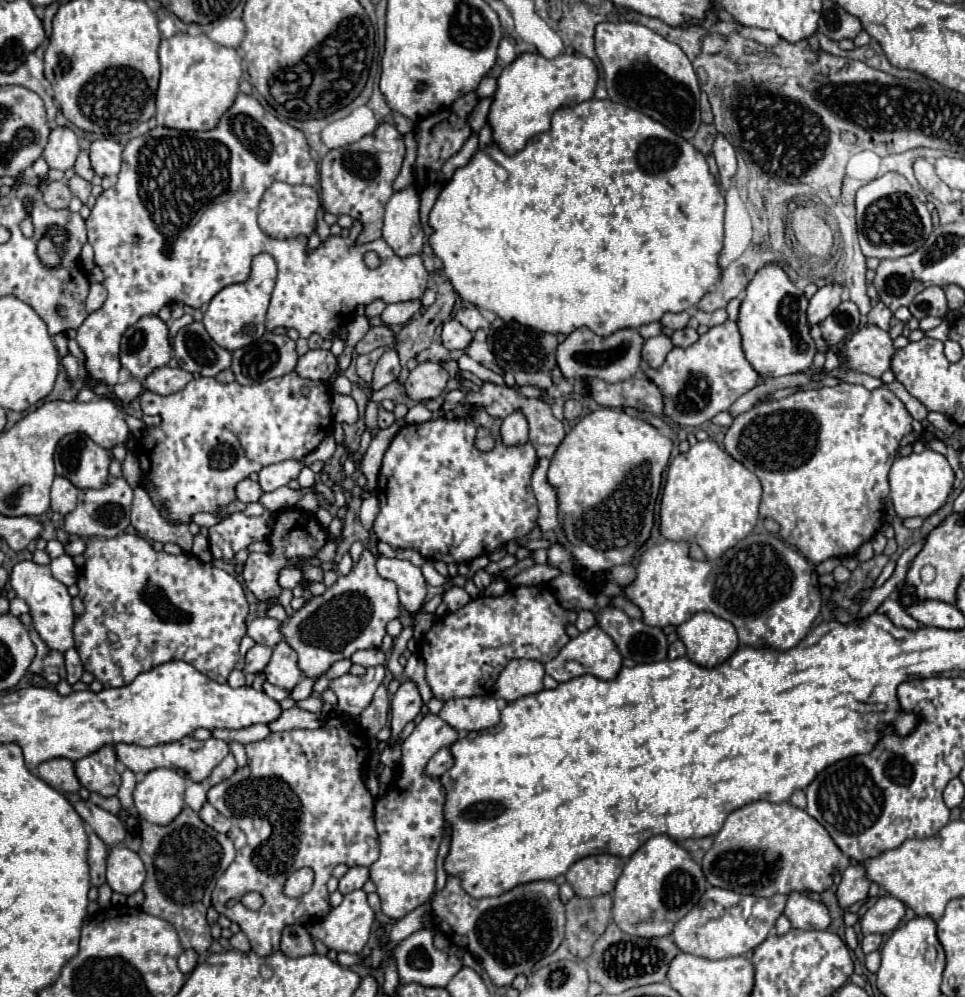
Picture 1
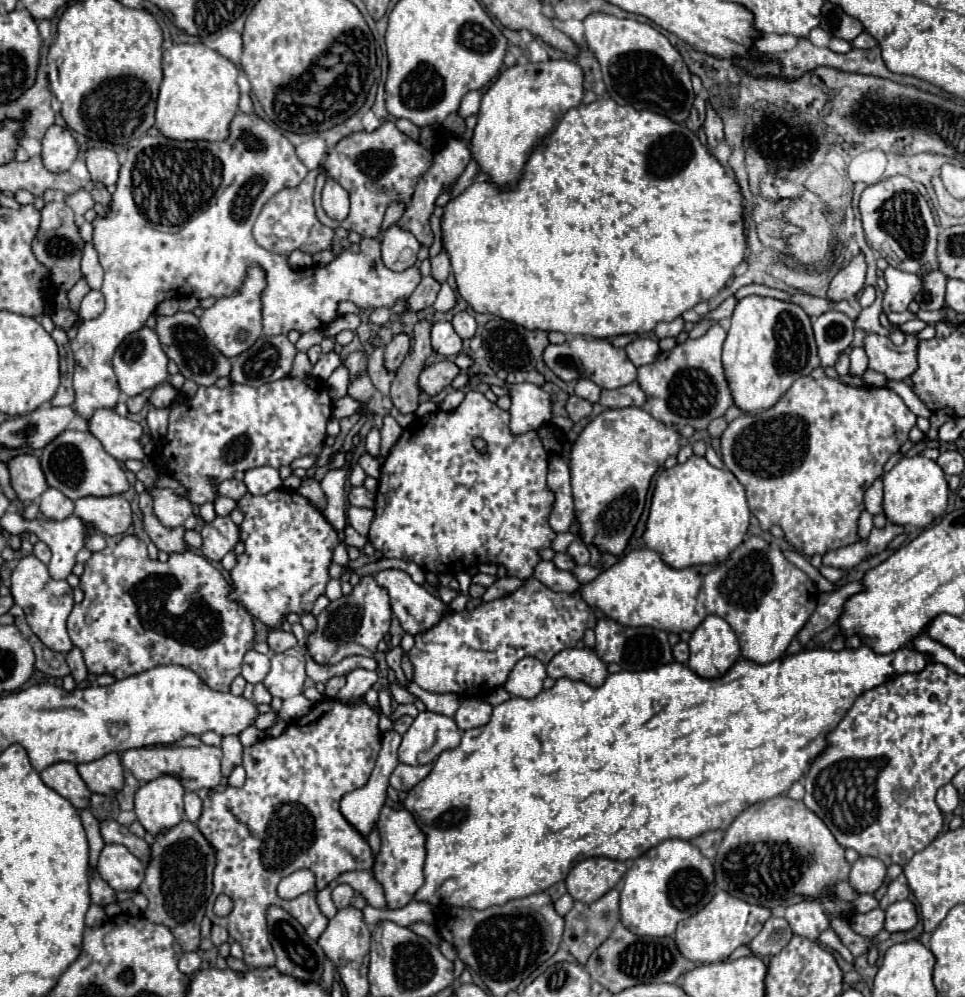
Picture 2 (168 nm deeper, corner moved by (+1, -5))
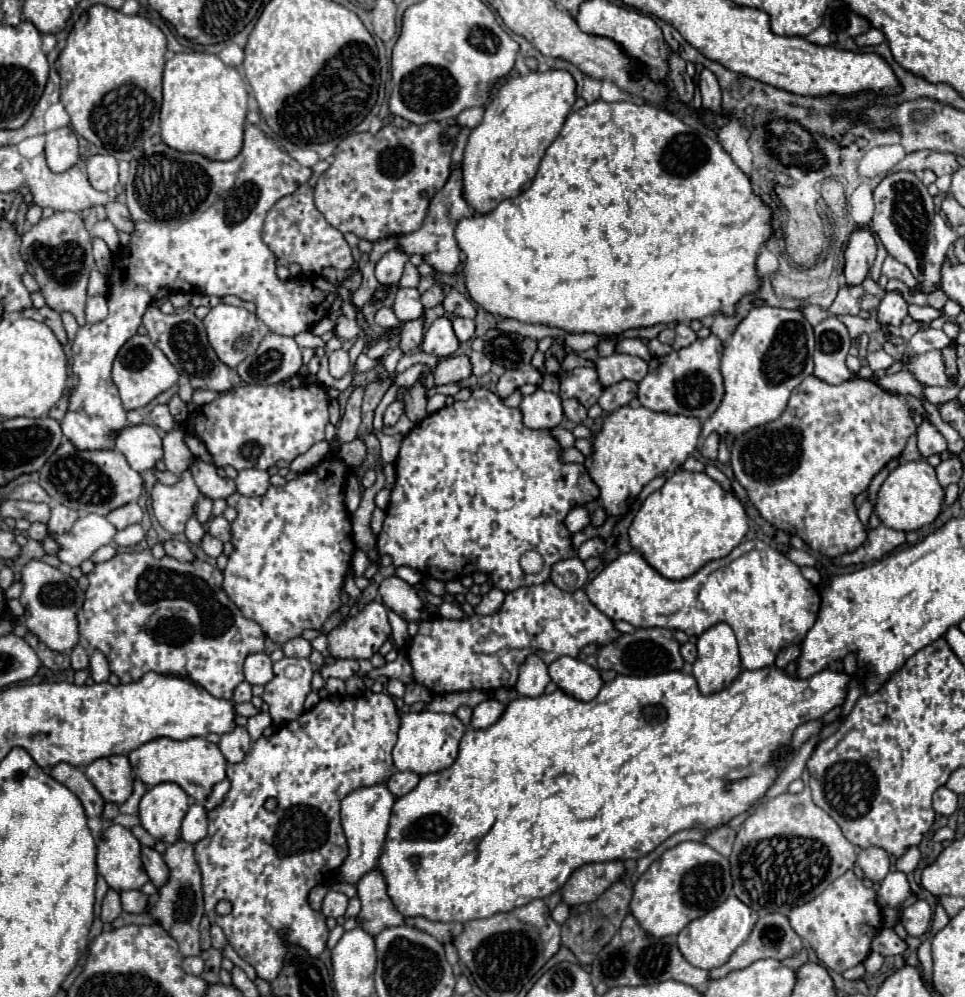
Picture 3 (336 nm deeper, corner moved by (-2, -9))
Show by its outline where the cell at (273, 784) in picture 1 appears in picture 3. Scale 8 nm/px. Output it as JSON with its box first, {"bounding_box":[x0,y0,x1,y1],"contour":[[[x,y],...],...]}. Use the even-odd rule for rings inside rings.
{"bounding_box":[196,695,400,981],"contour":[[[332,695],[322,699],[314,709],[304,711],[300,719],[282,725],[272,737],[260,737],[242,763],[228,765],[226,775],[232,787],[224,801],[208,811],[208,835],[196,843],[196,861],[202,869],[206,915],[222,927],[228,943],[256,969],[258,977],[274,981],[284,965],[284,945],[278,929],[288,929],[292,943],[308,949],[312,957],[318,957],[326,949],[330,929],[326,917],[310,907],[308,893],[346,861],[348,843],[340,825],[340,801],[354,789],[388,781],[394,769],[392,749],[398,729],[400,713],[390,695]],[[268,799],[276,799],[276,811],[264,807]],[[220,899],[228,899],[234,907],[226,917],[214,913]]]}

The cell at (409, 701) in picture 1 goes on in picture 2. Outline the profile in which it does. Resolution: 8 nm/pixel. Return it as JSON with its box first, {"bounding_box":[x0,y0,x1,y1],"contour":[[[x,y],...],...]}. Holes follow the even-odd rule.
{"bounding_box":[341,731,401,837],"contour":[[[387,731],[383,733],[383,743],[381,743],[381,751],[379,751],[379,757],[377,757],[377,763],[375,763],[375,769],[369,777],[369,781],[361,787],[361,789],[355,789],[351,793],[345,793],[345,797],[341,799],[341,813],[343,817],[353,825],[353,829],[357,833],[361,833],[363,837],[367,837],[375,825],[377,825],[377,819],[379,819],[379,811],[383,809],[385,805],[385,799],[387,799],[387,787],[389,787],[389,777],[393,773],[393,769],[399,765],[397,761],[397,747],[401,743],[401,735],[395,733],[395,731]]]}

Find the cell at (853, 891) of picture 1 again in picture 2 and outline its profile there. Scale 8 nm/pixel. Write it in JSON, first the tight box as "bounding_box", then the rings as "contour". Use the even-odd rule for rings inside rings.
{"bounding_box":[849,857,887,893],"contour":[[[859,857],[851,867],[849,883],[859,893],[875,893],[885,879],[887,867],[877,857]]]}

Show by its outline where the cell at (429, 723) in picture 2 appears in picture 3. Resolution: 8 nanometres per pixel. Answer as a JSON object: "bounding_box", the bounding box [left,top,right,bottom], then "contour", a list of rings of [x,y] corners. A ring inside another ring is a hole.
{"bounding_box":[392,711,466,775],"contour":[[[420,711],[420,713],[406,713],[406,715],[400,713],[400,717],[402,717],[402,725],[398,731],[398,743],[392,751],[394,765],[398,771],[414,771],[418,775],[428,775],[428,773],[438,773],[456,761],[458,745],[466,731],[466,727],[456,715]]]}

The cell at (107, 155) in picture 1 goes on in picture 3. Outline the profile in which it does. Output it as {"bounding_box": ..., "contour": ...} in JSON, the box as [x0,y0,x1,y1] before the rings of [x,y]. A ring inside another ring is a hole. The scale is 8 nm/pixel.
{"bounding_box":[88,155,118,191],"contour":[[[92,155],[88,159],[88,179],[98,191],[112,191],[118,185],[118,161],[112,155]]]}

